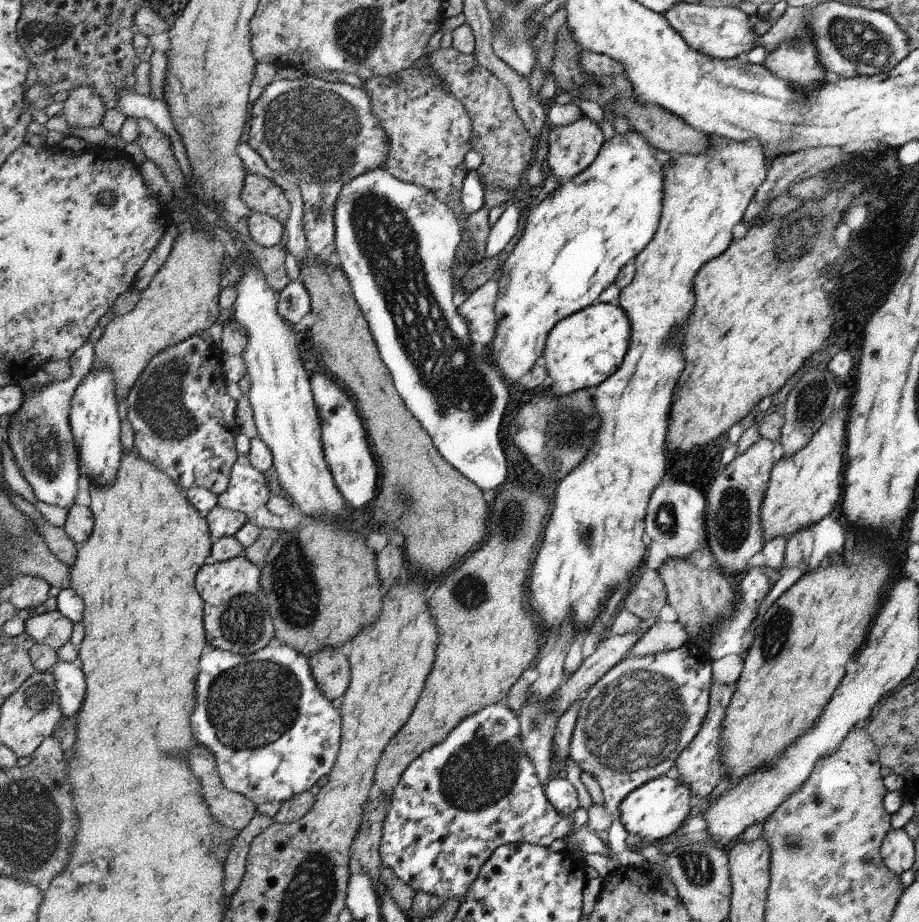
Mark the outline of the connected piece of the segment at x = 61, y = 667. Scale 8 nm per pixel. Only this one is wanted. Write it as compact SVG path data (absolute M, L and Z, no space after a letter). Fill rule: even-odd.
M60 661L54 671L59 682L61 707L65 718L72 719L83 709L88 694L85 670L74 663Z

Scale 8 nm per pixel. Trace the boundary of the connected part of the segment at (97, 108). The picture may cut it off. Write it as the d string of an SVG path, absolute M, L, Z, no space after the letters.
M92 87L74 89L62 109L62 114L76 129L99 127L103 124L107 112L108 108L103 99Z

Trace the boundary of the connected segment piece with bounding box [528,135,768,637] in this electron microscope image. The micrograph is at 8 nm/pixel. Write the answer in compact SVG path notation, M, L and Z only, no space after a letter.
M712 135L709 138L709 147L707 151L703 153L695 154L681 154L673 156L671 161L668 161L663 166L663 190L662 190L662 214L659 220L659 228L656 229L655 236L651 238L651 241L642 253L639 253L635 261L635 275L633 276L632 282L629 282L624 288L621 288L619 294L619 305L627 313L627 317L631 321L632 326L632 338L630 348L627 350L626 356L623 358L622 365L619 369L610 377L607 378L602 384L595 387L591 392L596 402L596 410L600 410L601 428L595 438L596 450L592 450L592 454L588 454L588 462L584 462L584 466L580 466L580 470L572 470L572 474L568 474L566 478L566 484L560 482L558 488L556 488L556 494L554 494L554 508L552 508L552 514L550 514L550 520L548 520L548 534L544 534L544 546L540 546L540 558L536 558L536 566L532 566L532 586L530 588L530 606L532 610L536 612L536 616L540 618L540 621L544 622L544 626L550 630L550 632L556 632L561 628L561 625L565 621L573 623L574 637L580 632L590 632L590 628L595 624L596 618L600 616L602 612L602 606L604 602L608 600L608 596L613 594L612 591L616 591L621 585L629 584L630 576L634 574L632 570L636 570L644 558L644 542L642 542L642 534L644 534L644 516L647 516L648 506L650 506L648 500L651 500L650 494L654 494L656 486L660 484L660 478L666 474L666 448L664 448L664 438L667 438L666 428L668 428L668 412L670 412L670 404L672 404L672 398L674 398L674 386L684 370L684 358L682 358L681 346L679 341L675 338L677 330L690 318L692 309L695 306L695 294L694 294L694 278L696 273L707 264L709 260L720 256L726 252L730 242L732 242L732 228L742 220L744 216L744 210L748 208L754 192L758 192L758 186L762 186L763 182L767 180L766 159L768 156L765 154L765 148L761 145L758 139L750 139L742 142L733 141L726 137L719 137L718 135Z

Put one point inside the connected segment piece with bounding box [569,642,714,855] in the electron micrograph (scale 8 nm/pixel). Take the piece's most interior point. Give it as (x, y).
(631, 726)

